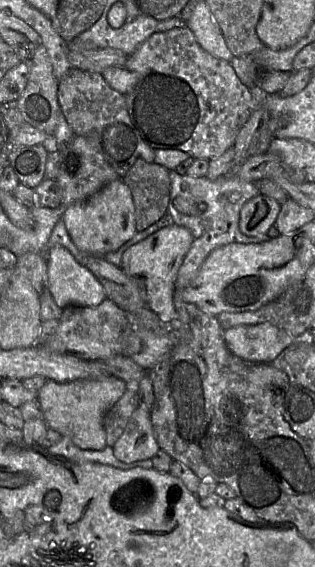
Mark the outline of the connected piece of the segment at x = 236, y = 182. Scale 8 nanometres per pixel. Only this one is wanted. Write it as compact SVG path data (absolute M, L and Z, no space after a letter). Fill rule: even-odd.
M155 150L155 163L170 170L171 193L168 213L144 231L137 232L119 249L109 252L104 256L110 264L120 267L122 255L129 247L145 240L167 226L173 224L183 226L191 232L195 240L177 274L175 282L175 290L177 291L183 291L183 287L191 284L201 264L214 249L229 243L261 243L280 235L275 226L272 226L267 233L258 236L247 236L240 230L242 207L247 201L260 194L256 183L241 180L235 175L210 180L206 177L194 178L177 173L175 169L190 157L188 153L181 150Z

